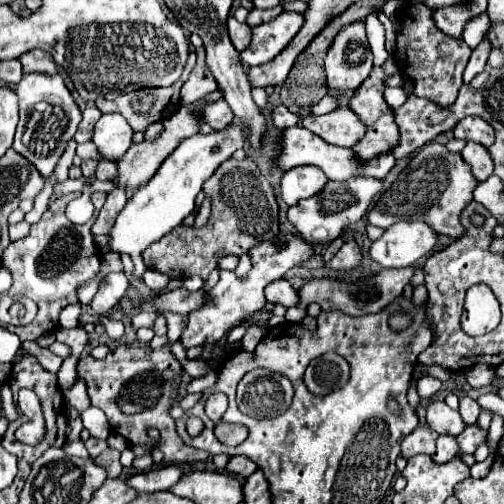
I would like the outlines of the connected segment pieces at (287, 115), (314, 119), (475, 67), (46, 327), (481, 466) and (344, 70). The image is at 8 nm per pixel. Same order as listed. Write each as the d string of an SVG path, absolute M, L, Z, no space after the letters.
M279 105L277 109L273 109L273 115L271 115L271 123L275 127L281 127L281 129L287 129L287 127L295 127L299 123L299 117L291 111L287 111L283 105Z
M349 107L325 115L307 115L301 125L337 147L353 147L367 133L367 125Z
M485 39L477 49L473 49L473 55L471 55L471 59L469 59L467 67L465 67L465 73L463 73L465 83L469 83L475 75L479 75L483 71L485 63L487 63L487 57L489 57L489 51L491 51L491 45L487 45Z
M67 193L63 201L49 205L39 223L31 225L31 233L25 239L11 241L3 251L3 267L13 275L11 293L23 293L31 297L39 313L33 325L39 333L49 333L57 327L59 311L65 305L79 303L77 289L99 275L99 249L91 237L91 221L85 225L73 225L65 217L65 205L75 199L77 193Z
M489 455L489 457L487 457L483 463L475 463L475 465L471 467L471 477L475 477L475 479L481 479L481 477L485 477L485 475L489 473L491 465L493 465L493 457Z
M351 23L339 31L325 57L327 87L337 93L357 91L373 69L373 55L365 37L365 23Z

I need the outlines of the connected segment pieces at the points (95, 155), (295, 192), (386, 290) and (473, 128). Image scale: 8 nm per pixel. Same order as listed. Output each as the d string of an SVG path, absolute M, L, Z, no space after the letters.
M83 143L83 145L77 145L77 155L81 159L95 159L95 161L101 161L101 153L97 151L97 145L95 143Z
M311 165L295 167L283 175L281 195L287 205L297 205L301 199L309 199L317 195L327 181L329 179L321 169L315 169Z
M415 267L383 269L379 275L375 275L371 279L365 279L365 281L359 281L359 283L339 283L339 281L329 281L329 279L323 279L323 281L313 279L313 281L303 285L303 289L299 291L303 301L299 303L299 307L287 309L285 319L289 323L299 323L303 313L305 313L305 307L309 303L319 303L323 311L341 311L341 313L351 315L351 317L361 317L365 313L379 313L385 307L389 307L389 303L393 303L403 293L403 289L411 281L413 273L415 273Z
M465 117L457 123L455 137L463 141L475 141L475 143L489 147L495 141L495 129L487 125L487 121L483 121L481 117Z

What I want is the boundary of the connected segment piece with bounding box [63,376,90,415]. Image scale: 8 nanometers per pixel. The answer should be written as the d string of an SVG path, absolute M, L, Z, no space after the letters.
M77 376L75 385L63 392L64 400L67 405L75 407L79 415L90 406L90 399L87 393L87 387L84 379Z

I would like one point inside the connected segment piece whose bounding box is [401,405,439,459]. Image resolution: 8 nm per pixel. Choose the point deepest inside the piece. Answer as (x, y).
(422, 440)

